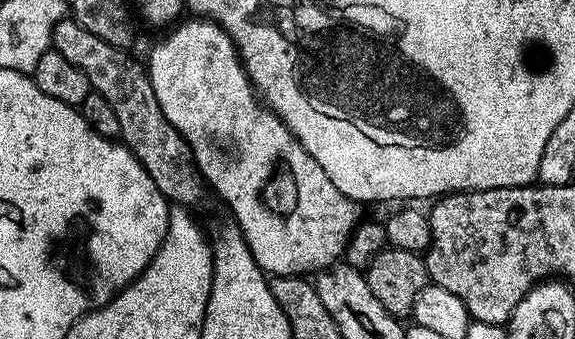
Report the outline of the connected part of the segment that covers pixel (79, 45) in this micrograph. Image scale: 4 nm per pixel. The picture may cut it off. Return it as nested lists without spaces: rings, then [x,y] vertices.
[[[71,17],[64,18],[54,29],[52,47],[86,75],[91,90],[97,91],[99,95],[106,97],[106,101],[110,101],[114,113],[118,113],[120,139],[124,146],[130,149],[130,153],[134,153],[134,157],[138,157],[142,169],[150,173],[150,181],[158,185],[169,204],[192,209],[195,208],[195,203],[202,202],[204,191],[206,192],[204,176],[197,171],[196,158],[192,156],[190,145],[182,137],[182,133],[178,133],[178,129],[174,129],[174,125],[166,121],[166,113],[162,113],[162,105],[158,105],[158,97],[154,97],[154,85],[150,81],[145,64],[141,60],[139,63],[138,60],[131,59],[125,48],[110,45],[102,41],[102,37],[94,37],[94,33],[82,29],[82,25],[78,25]]]

